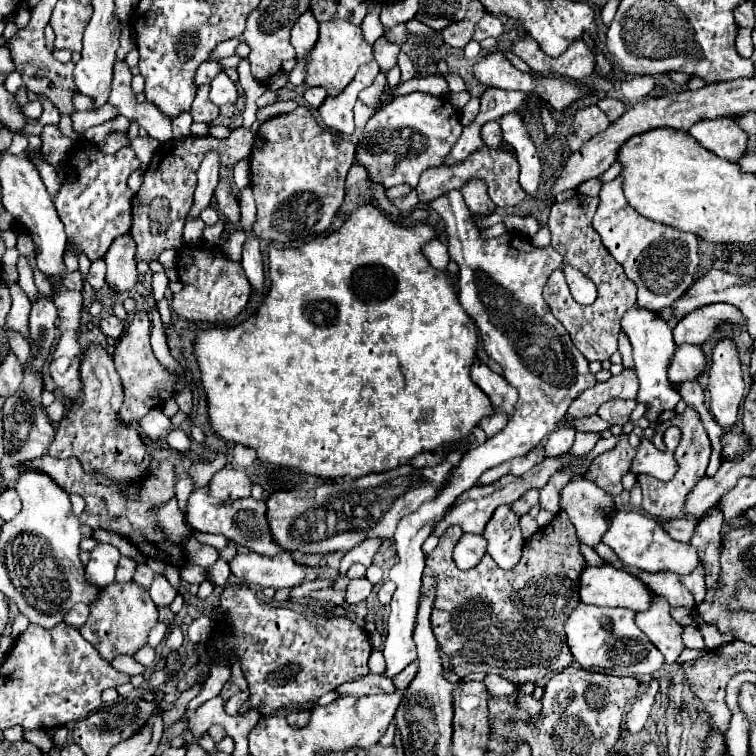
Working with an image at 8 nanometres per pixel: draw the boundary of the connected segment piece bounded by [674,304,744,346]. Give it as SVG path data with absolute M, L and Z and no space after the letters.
M708 304L704 308L696 308L686 314L680 324L674 328L674 342L676 344L704 344L720 322L738 322L744 324L744 316L740 316L738 308L732 304Z

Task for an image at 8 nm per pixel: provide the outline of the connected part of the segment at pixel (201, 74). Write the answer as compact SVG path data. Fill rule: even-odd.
M204 62L198 70L196 70L196 86L202 84L210 84L210 80L220 72L218 62Z

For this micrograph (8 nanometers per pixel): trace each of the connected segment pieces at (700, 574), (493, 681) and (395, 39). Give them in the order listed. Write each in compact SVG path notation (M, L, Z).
M694 568L692 574L686 574L686 576L680 576L680 582L692 590L694 598L696 598L696 604L700 604L704 600L704 594L706 594L706 584L704 584L704 570L702 568Z
M488 674L484 678L484 684L486 684L488 692L496 694L496 696L506 696L506 694L510 694L510 692L514 692L518 688L518 684L510 682L510 680L502 678L502 676L494 676L494 674Z
M398 24L398 26L392 26L392 28L384 28L384 38L392 44L406 44L410 40L410 32L406 30L404 24Z

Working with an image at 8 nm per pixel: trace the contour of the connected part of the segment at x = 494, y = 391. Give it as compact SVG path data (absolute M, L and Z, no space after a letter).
M480 358L472 362L472 380L488 394L494 406L500 406L506 414L516 406L516 388L512 388L504 376L494 374Z

